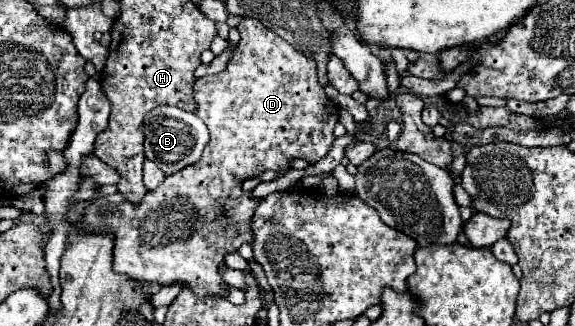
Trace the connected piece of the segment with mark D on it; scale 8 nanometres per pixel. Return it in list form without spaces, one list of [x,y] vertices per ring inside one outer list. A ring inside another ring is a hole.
[[[244,17],[238,25],[240,43],[228,61],[226,71],[218,75],[206,75],[194,83],[194,99],[198,109],[194,111],[210,129],[210,143],[202,151],[202,159],[162,181],[154,191],[148,191],[144,199],[134,205],[120,193],[102,195],[88,203],[82,211],[82,231],[86,233],[110,233],[114,235],[114,261],[112,269],[120,275],[128,275],[138,281],[170,285],[180,281],[190,285],[198,295],[224,295],[224,281],[218,267],[224,265],[224,255],[240,249],[242,243],[252,243],[250,219],[258,205],[250,193],[242,193],[240,181],[264,173],[264,169],[280,169],[280,159],[302,157],[310,163],[328,155],[334,143],[334,125],[338,123],[338,107],[324,93],[318,83],[316,63],[298,53],[290,43],[266,29],[258,19]]]

